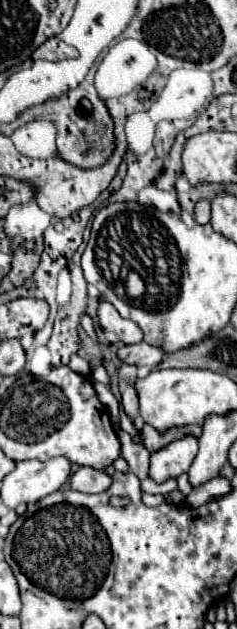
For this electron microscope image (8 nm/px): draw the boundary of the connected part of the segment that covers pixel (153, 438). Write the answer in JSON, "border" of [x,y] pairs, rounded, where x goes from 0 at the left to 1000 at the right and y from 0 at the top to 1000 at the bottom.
{"border":[[[637,676],[603,679],[603,707],[620,711],[620,717],[671,717],[679,711],[705,711],[713,704],[730,704],[730,698],[764,698],[764,692],[848,692],[848,679],[840,676],[781,676],[781,679],[738,679],[713,682],[705,688],[662,688]]]}

